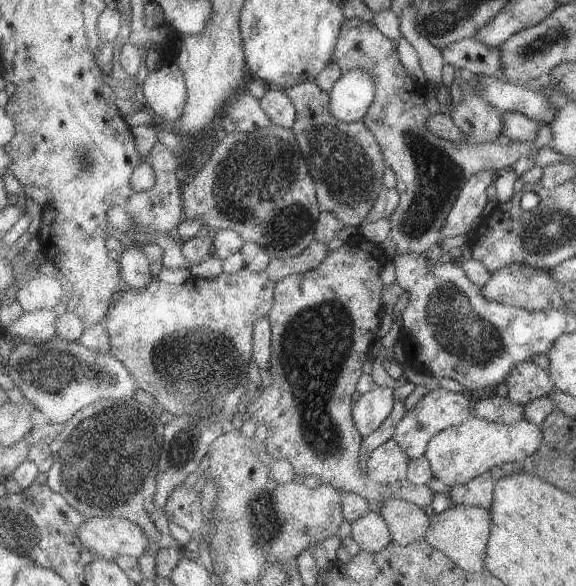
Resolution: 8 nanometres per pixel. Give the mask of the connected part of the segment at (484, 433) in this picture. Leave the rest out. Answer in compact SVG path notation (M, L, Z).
M472 415L461 425L448 427L432 437L426 456L431 462L434 477L449 487L464 484L495 466L518 462L537 453L543 441L541 428L527 417L515 423L502 424Z

